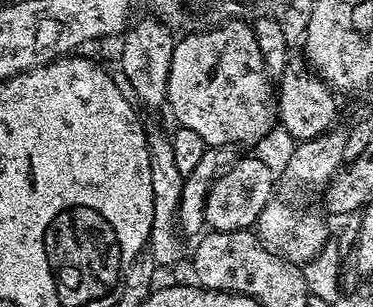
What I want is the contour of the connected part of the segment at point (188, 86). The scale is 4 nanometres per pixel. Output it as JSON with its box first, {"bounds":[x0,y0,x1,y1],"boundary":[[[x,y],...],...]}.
{"bounds":[167,20,278,148],"boundary":[[[226,20],[219,26],[184,35],[184,37],[176,43],[174,48],[174,55],[171,56],[170,76],[167,80],[167,106],[173,109],[174,116],[178,118],[176,121],[180,123],[180,125],[191,128],[191,132],[199,132],[199,136],[203,136],[206,147],[209,148],[238,148],[237,146],[243,145],[244,142],[257,142],[260,138],[267,137],[269,129],[275,126],[275,123],[278,121],[277,103],[275,101],[274,83],[273,86],[269,83],[272,82],[270,75],[266,74],[264,69],[258,68],[256,65],[254,65],[255,67],[249,66],[252,62],[254,62],[254,64],[260,63],[260,60],[261,53],[259,52],[259,44],[253,35],[253,27],[245,20]]]}

